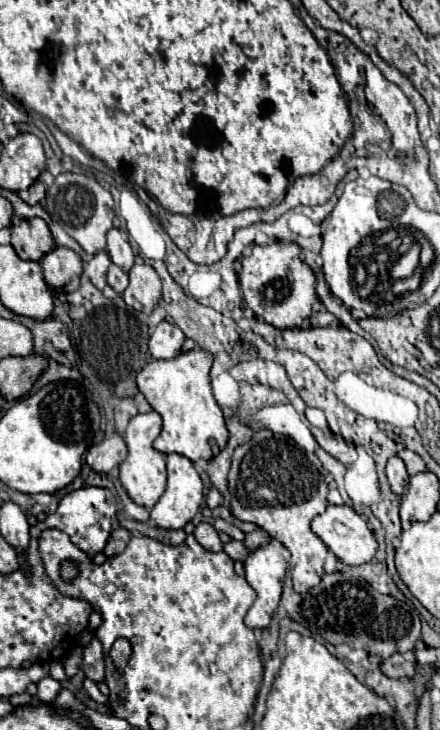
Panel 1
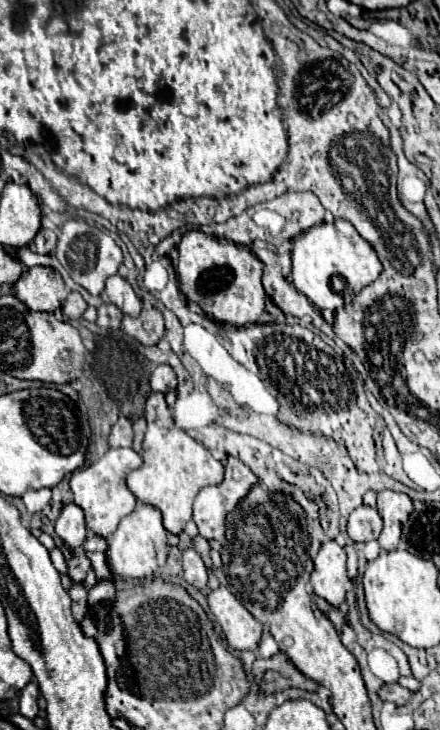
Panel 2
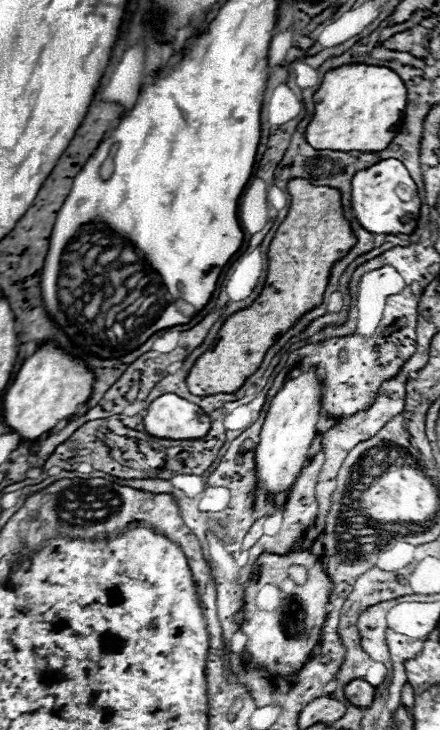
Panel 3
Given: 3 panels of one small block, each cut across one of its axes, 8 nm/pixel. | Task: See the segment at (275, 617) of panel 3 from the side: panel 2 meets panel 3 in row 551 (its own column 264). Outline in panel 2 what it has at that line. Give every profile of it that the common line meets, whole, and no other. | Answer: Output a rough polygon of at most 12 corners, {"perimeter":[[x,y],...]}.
{"perimeter":[[182,236],[178,282],[218,322],[258,320],[268,296],[248,246]]}

